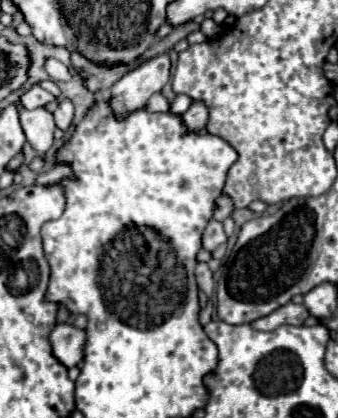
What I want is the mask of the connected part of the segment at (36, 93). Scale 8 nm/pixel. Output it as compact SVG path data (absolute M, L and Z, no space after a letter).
M36 84L36 86L32 86L28 92L24 92L24 94L22 94L22 98L20 98L22 106L24 106L24 108L28 108L28 110L38 108L38 106L46 106L46 104L48 104L48 102L52 102L52 100L54 100L54 96L52 96L48 90L40 88L38 84Z

